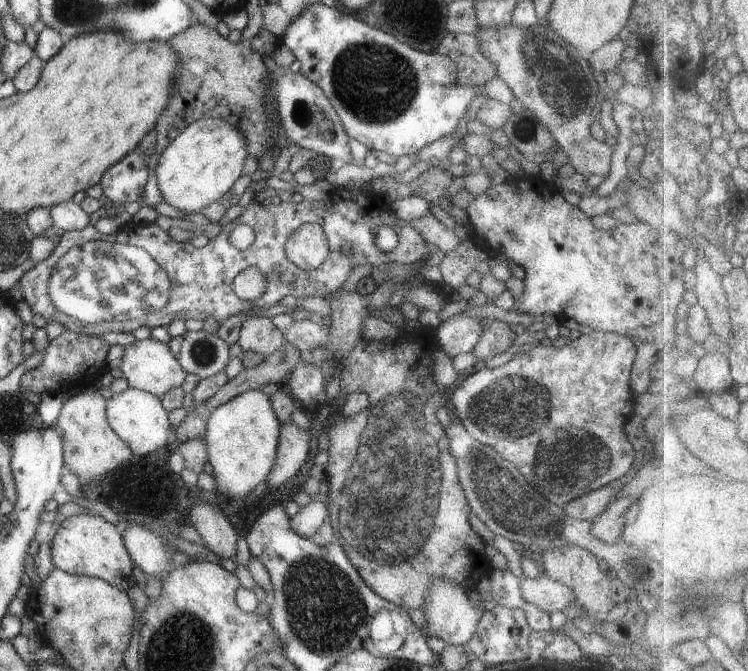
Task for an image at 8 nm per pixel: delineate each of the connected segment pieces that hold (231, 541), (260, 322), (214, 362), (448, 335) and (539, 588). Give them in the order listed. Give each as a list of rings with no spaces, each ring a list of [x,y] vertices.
[[[200,502],[190,508],[191,525],[198,531],[204,546],[220,559],[236,560],[240,538],[230,519],[216,504]]]
[[[248,317],[244,320],[238,336],[242,351],[269,356],[286,343],[285,334],[274,326],[271,318]]]
[[[203,329],[171,338],[168,347],[184,372],[200,379],[216,376],[231,360],[228,342]]]
[[[454,314],[441,322],[435,329],[435,336],[440,349],[450,359],[454,359],[458,354],[472,353],[479,338],[482,338],[482,332],[484,332],[482,320],[464,314]]]
[[[542,574],[539,578],[520,580],[522,598],[548,614],[563,612],[576,604],[576,592],[556,578]]]

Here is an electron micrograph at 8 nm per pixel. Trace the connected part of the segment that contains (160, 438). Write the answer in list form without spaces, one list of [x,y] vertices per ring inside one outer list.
[[[129,387],[120,394],[110,396],[106,400],[106,417],[110,428],[136,455],[146,456],[153,454],[168,444],[172,425],[168,420],[169,411],[164,408],[158,396],[148,392]]]

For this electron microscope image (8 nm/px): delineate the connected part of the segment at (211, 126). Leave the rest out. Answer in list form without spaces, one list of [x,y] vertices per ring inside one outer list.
[[[203,117],[186,126],[162,151],[154,174],[164,201],[171,208],[186,215],[200,213],[208,204],[221,202],[230,189],[239,189],[248,156],[248,142],[240,128],[222,118]]]

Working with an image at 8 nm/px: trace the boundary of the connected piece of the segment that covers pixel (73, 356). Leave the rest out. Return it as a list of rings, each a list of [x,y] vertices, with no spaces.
[[[62,332],[58,338],[50,341],[42,362],[33,370],[22,374],[20,390],[39,396],[45,392],[58,395],[83,391],[85,387],[91,386],[104,372],[109,370],[106,366],[108,348],[110,345],[106,344],[99,336]]]

